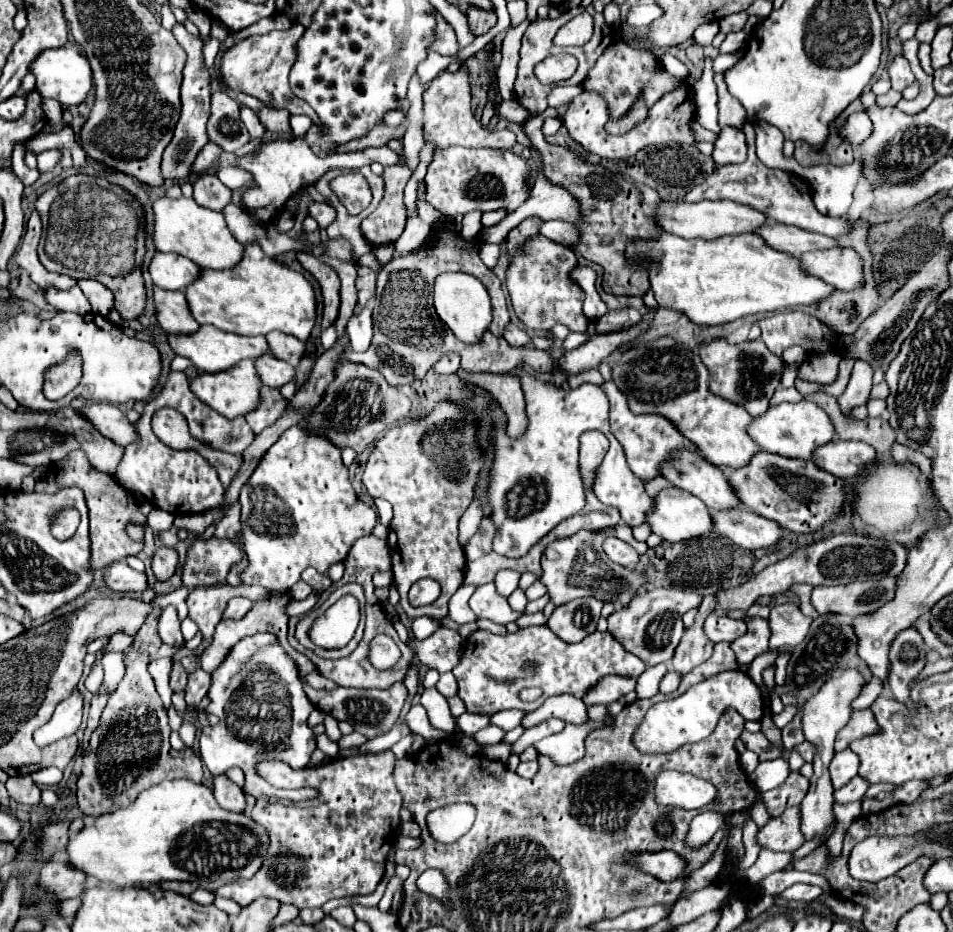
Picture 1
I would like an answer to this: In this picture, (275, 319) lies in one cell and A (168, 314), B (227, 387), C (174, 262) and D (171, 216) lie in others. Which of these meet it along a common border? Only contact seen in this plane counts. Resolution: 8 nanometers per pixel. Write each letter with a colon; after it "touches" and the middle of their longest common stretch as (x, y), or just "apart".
A: touches (190, 309)
B: apart
C: touches (194, 281)
D: touches (227, 268)

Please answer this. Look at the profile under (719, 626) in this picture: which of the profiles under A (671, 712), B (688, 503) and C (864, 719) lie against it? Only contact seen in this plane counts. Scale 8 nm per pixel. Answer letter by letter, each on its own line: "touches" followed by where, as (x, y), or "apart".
A: apart
B: apart
C: apart

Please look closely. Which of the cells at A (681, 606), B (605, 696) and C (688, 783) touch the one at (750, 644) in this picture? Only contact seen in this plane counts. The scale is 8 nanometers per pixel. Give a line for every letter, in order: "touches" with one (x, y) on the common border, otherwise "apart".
A: apart
B: apart
C: apart

